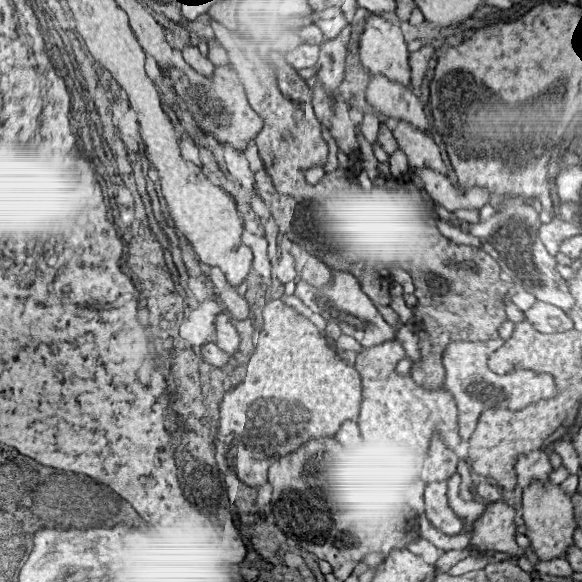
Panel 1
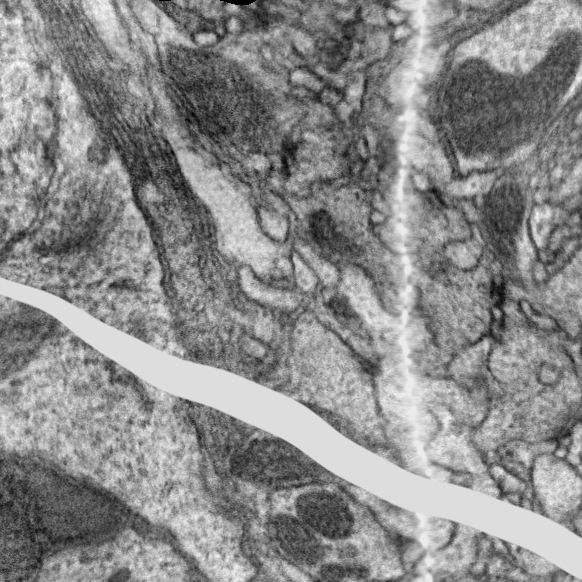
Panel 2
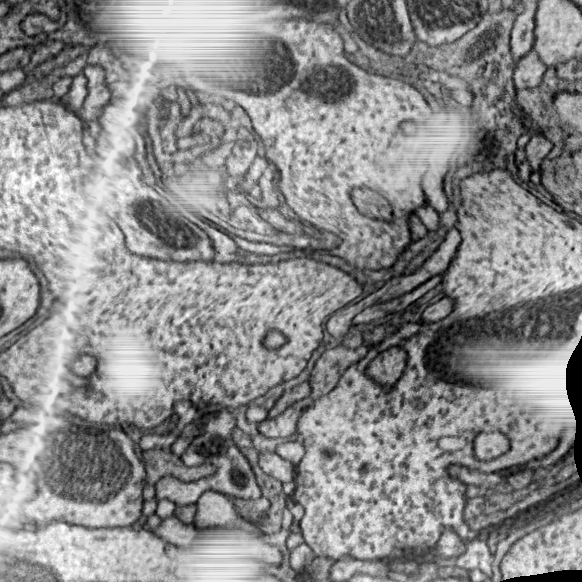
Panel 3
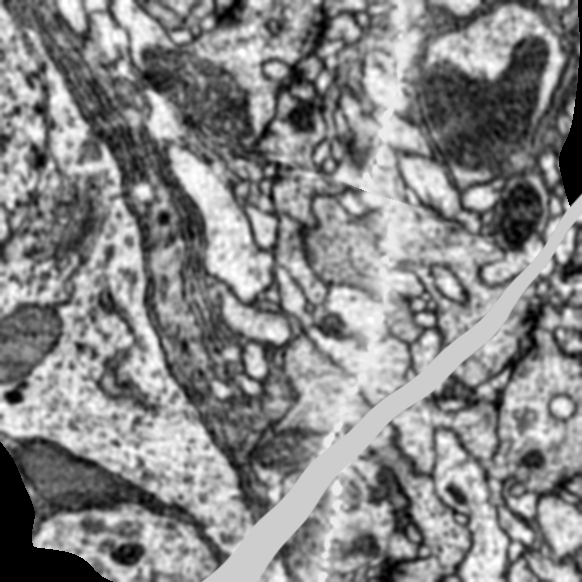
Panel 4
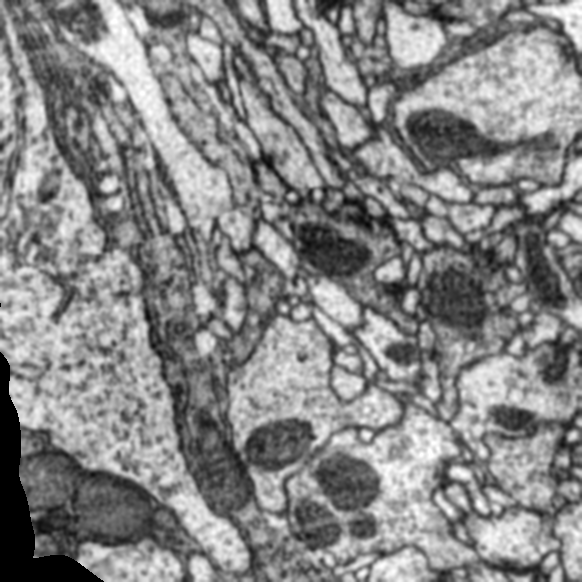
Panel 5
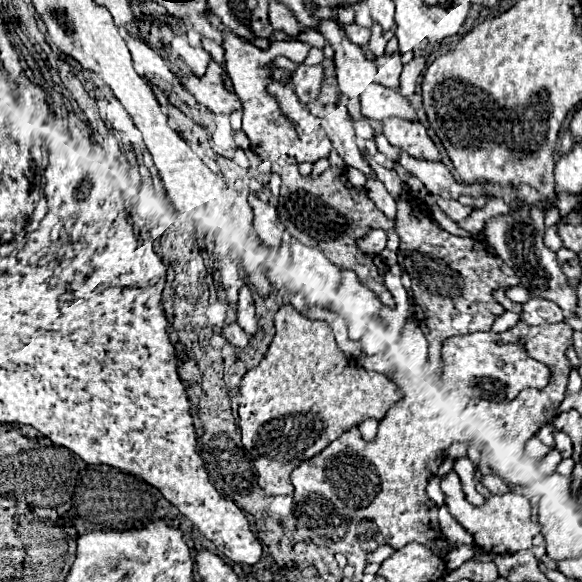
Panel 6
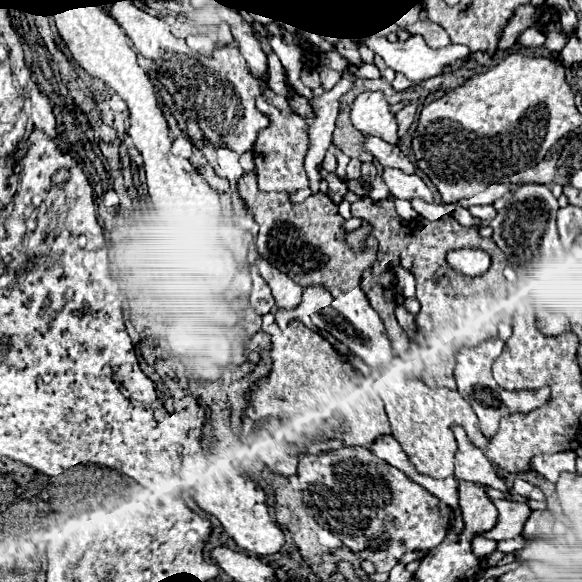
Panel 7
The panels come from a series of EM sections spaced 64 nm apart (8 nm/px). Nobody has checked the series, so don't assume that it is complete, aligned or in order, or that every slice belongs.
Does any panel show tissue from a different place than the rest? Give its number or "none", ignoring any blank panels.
3

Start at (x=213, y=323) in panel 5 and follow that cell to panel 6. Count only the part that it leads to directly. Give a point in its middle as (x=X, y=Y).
(x=235, y=333)

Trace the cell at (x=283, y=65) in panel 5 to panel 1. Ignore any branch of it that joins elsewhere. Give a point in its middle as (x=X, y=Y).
(x=332, y=52)

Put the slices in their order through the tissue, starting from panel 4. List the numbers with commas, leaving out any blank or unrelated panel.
4, 2, 7, 1, 6, 5

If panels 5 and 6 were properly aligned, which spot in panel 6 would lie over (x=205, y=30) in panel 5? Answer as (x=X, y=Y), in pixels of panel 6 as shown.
(x=193, y=40)

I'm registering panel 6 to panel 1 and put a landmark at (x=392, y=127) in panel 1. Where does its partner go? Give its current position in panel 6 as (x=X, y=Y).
(x=389, y=130)

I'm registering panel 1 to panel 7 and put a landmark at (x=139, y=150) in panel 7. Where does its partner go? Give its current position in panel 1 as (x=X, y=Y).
(x=149, y=154)

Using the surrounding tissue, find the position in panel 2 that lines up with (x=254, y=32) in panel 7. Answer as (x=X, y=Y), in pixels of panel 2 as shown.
(x=266, y=25)

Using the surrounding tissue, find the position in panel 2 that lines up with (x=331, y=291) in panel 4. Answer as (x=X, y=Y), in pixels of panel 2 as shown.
(x=339, y=269)

